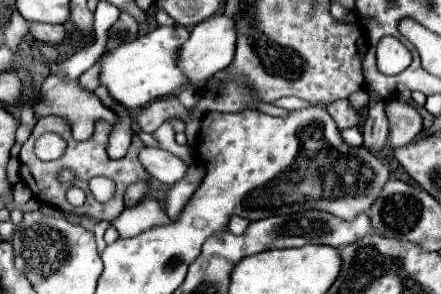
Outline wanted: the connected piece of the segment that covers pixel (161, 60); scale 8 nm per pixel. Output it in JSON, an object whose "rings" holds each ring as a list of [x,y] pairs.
{"rings":[[[158,27],[144,37],[120,45],[102,59],[100,83],[108,87],[112,97],[126,105],[128,109],[142,109],[144,105],[156,101],[158,97],[170,95],[176,89],[188,85],[188,77],[178,67],[178,51],[182,43],[190,37],[186,27]]]}

